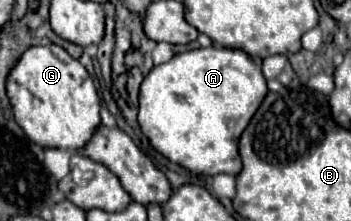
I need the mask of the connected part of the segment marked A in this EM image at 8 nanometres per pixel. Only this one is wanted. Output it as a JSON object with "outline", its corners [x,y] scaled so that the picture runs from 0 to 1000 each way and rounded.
{"outline":[[[598,213],[553,222],[496,249],[479,285],[439,303],[399,385],[399,502],[393,557],[405,602],[422,620],[427,656],[462,692],[479,729],[519,747],[558,792],[678,792],[689,774],[689,729],[678,710],[678,629],[718,520],[735,502],[741,466],[764,421],[758,357],[735,285],[684,222]]]}

